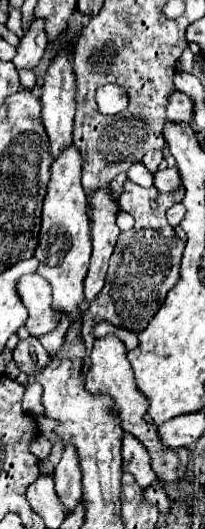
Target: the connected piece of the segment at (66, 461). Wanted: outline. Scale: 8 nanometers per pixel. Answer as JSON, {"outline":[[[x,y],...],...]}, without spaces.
{"outline":[[[72,443],[66,445],[66,451],[56,465],[56,493],[68,511],[72,511],[72,507],[76,507],[76,503],[82,499],[80,459]]]}

